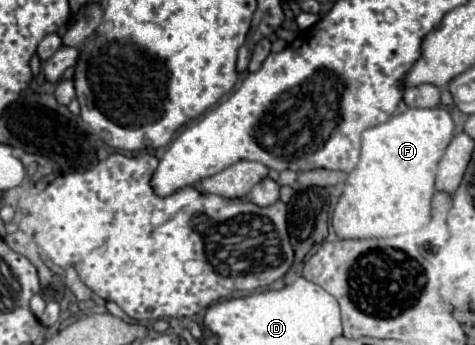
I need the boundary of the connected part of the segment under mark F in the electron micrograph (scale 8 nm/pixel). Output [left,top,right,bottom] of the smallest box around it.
[333,102,455,238]

